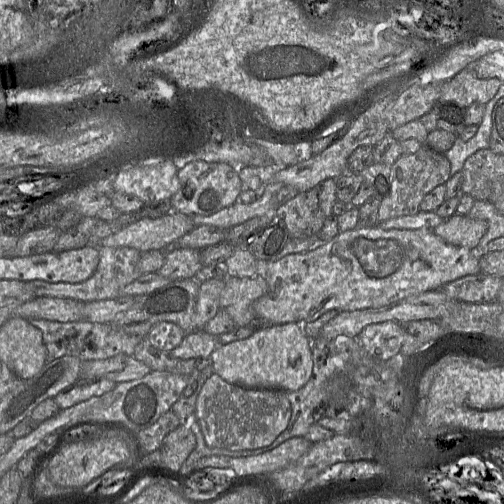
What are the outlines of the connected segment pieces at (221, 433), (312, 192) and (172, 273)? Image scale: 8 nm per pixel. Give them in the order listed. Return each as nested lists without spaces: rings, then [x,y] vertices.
[[[214,372],[198,394],[195,414],[209,447],[231,451],[252,450],[272,444],[285,430],[291,417],[291,405],[283,390],[244,388],[225,381]]]
[[[318,187],[299,192],[276,210],[276,216],[284,222],[290,238],[317,235],[326,218],[319,205]]]
[[[168,248],[163,266],[158,273],[170,281],[194,278],[202,268],[200,250]]]

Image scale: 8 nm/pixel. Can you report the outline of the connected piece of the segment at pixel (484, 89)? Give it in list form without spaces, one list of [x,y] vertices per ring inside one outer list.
[[[464,68],[441,85],[438,102],[457,102],[466,107],[473,103],[486,105],[495,97],[502,83],[498,78],[480,78],[473,69]]]

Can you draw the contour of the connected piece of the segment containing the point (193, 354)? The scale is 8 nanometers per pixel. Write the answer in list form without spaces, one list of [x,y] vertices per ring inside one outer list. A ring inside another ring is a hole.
[[[204,329],[185,334],[182,342],[169,352],[174,358],[210,358],[219,346],[219,336],[207,333]]]

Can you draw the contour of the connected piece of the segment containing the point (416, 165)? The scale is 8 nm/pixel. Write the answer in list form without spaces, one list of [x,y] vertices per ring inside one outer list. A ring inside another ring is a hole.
[[[427,145],[417,152],[402,155],[391,166],[391,188],[389,195],[382,199],[378,221],[384,222],[401,216],[413,216],[420,211],[424,197],[434,188],[445,184],[451,177],[451,164],[444,153],[439,153]]]

